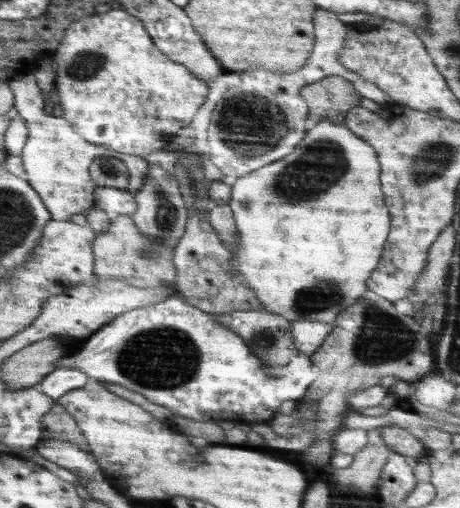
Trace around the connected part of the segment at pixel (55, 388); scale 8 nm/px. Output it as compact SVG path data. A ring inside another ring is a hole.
M59 368L51 371L37 387L43 394L58 400L71 389L81 388L87 384L88 379L89 376L79 368Z

